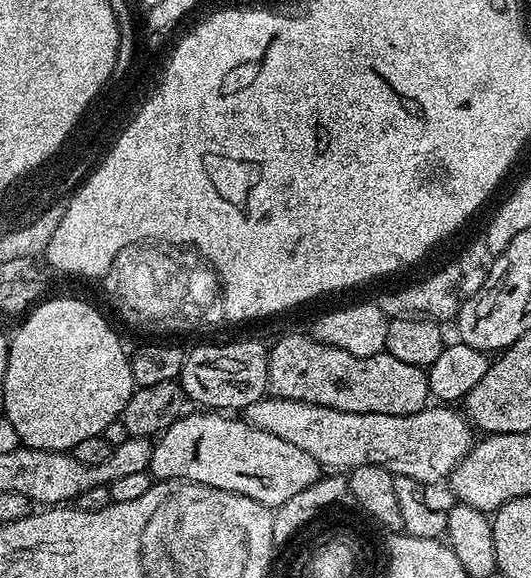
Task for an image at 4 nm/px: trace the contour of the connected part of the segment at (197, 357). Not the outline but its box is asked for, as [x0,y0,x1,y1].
[180,342,269,412]

